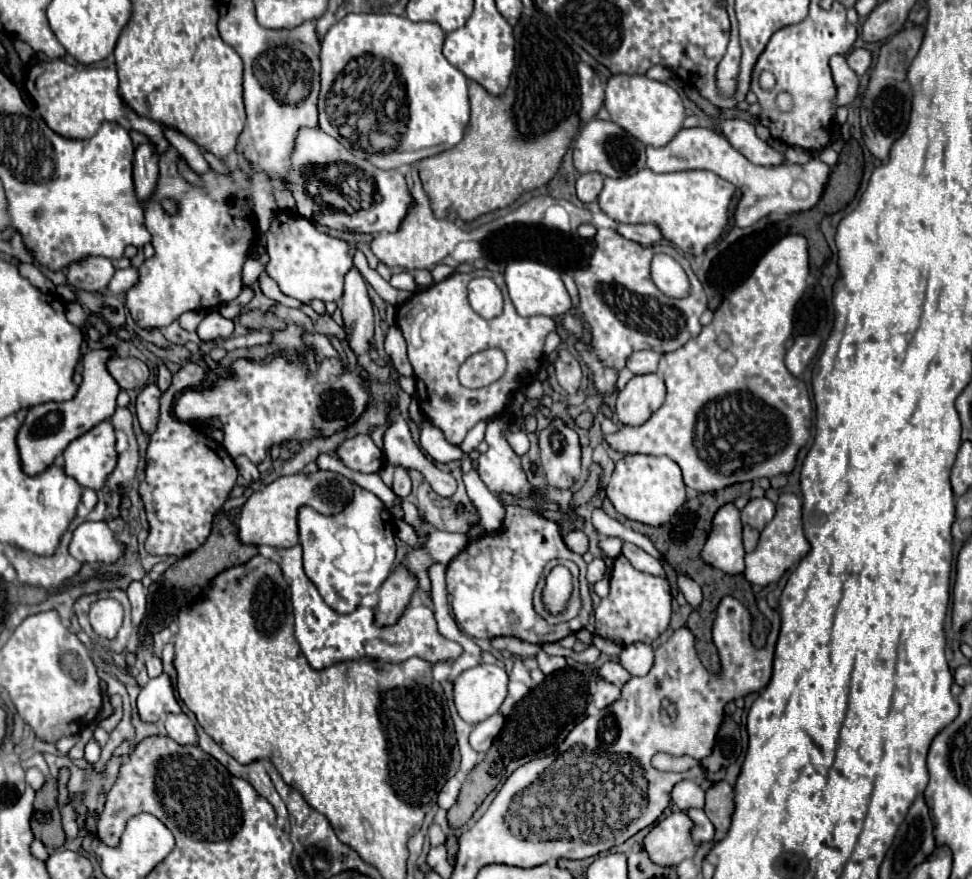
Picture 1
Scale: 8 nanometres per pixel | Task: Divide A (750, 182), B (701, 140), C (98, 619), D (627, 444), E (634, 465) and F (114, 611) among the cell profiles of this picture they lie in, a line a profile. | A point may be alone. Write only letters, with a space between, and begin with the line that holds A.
A B
C F
D
E

